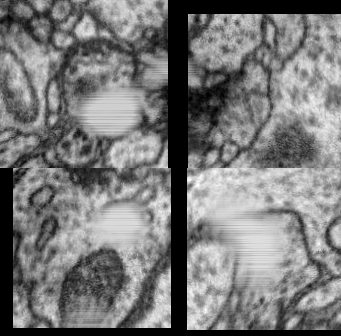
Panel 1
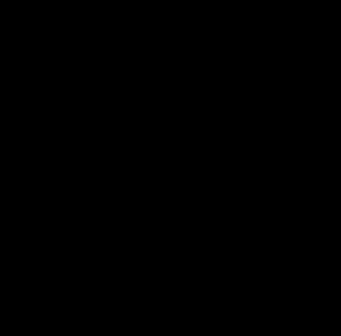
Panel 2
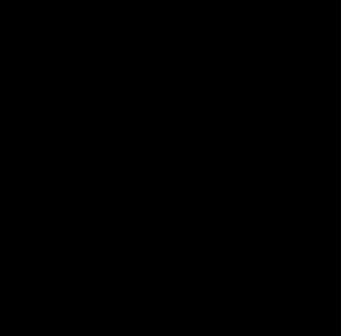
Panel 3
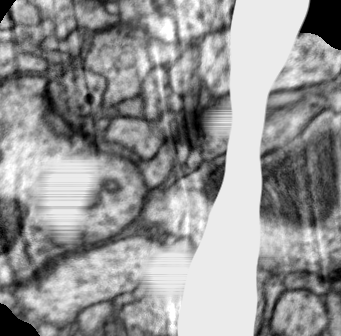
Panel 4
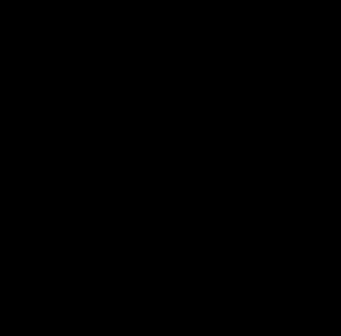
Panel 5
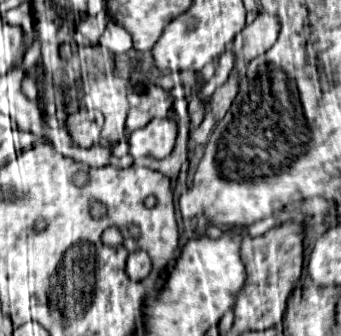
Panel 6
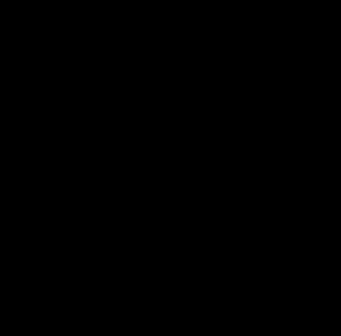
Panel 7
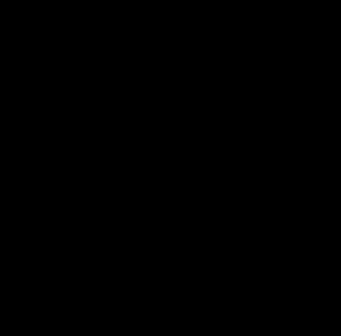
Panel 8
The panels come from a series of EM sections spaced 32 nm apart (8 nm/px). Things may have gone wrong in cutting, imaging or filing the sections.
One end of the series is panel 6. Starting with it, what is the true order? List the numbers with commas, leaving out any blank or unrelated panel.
6, 4, 1

